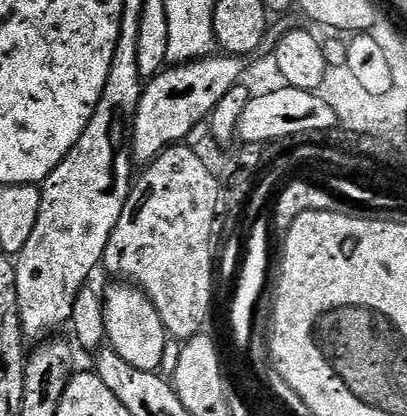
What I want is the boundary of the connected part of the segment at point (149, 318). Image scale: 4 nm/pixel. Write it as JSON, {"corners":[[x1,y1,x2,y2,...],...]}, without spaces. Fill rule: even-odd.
{"corners":[[114,283,104,296,104,323,109,348,114,349,121,359,139,368,140,371,157,373,162,369,162,360,166,357,168,334,156,307,137,285,133,283]]}

